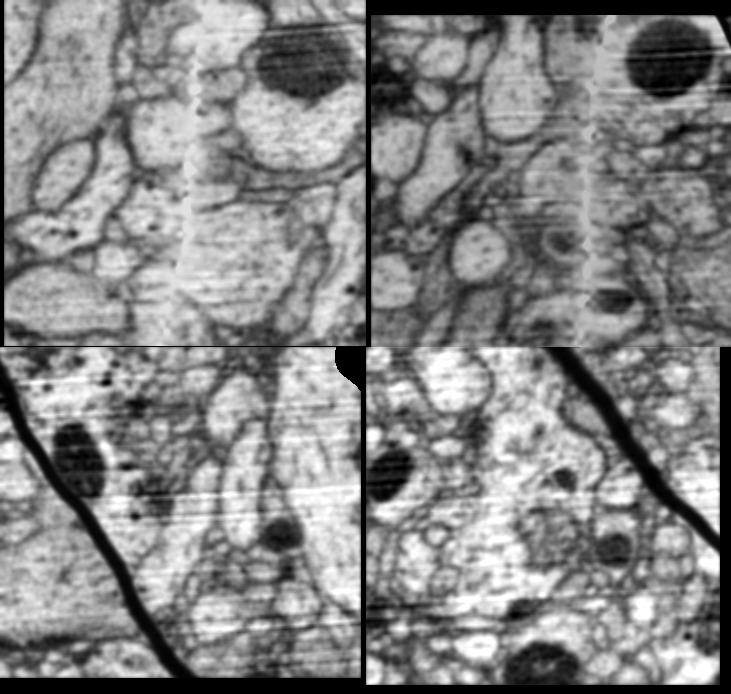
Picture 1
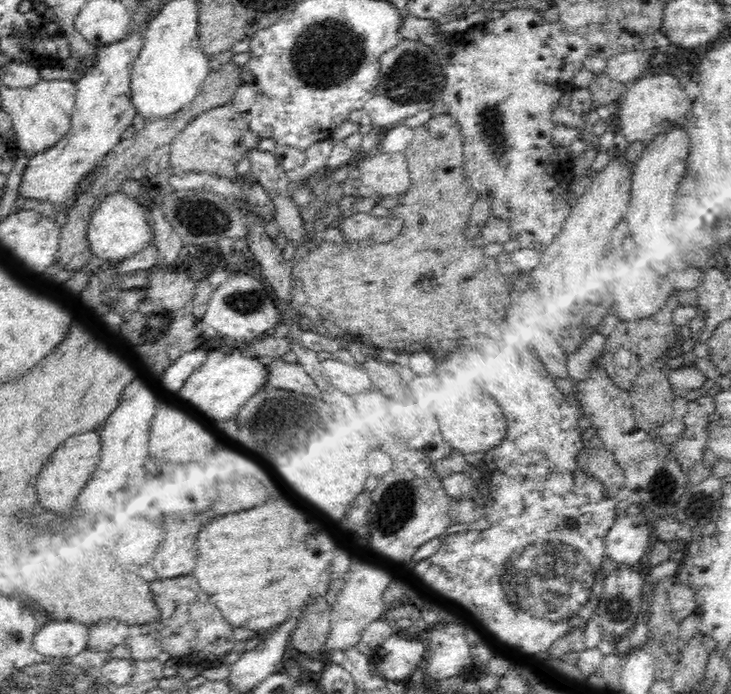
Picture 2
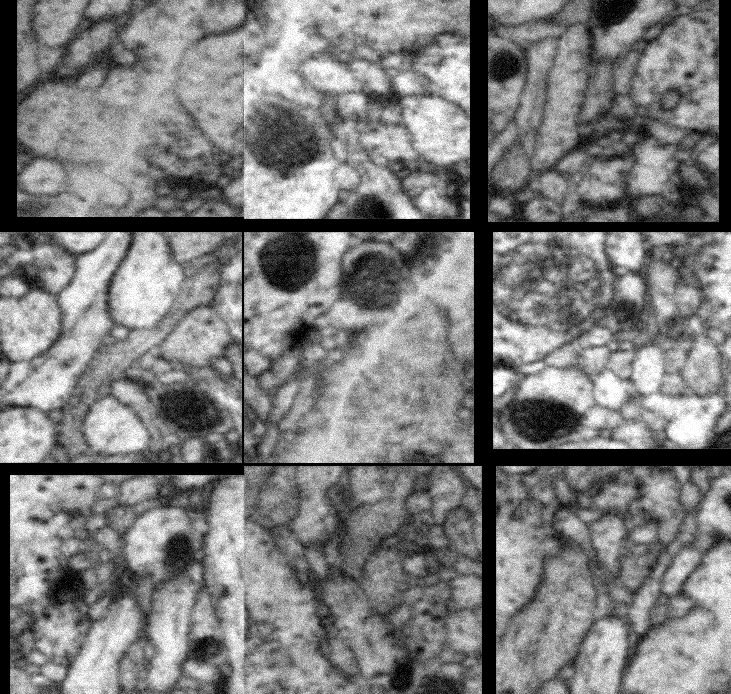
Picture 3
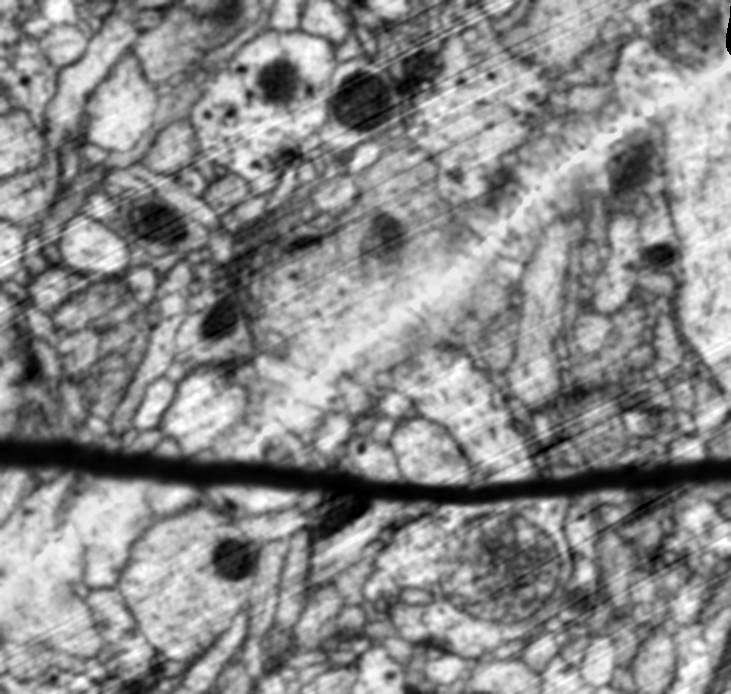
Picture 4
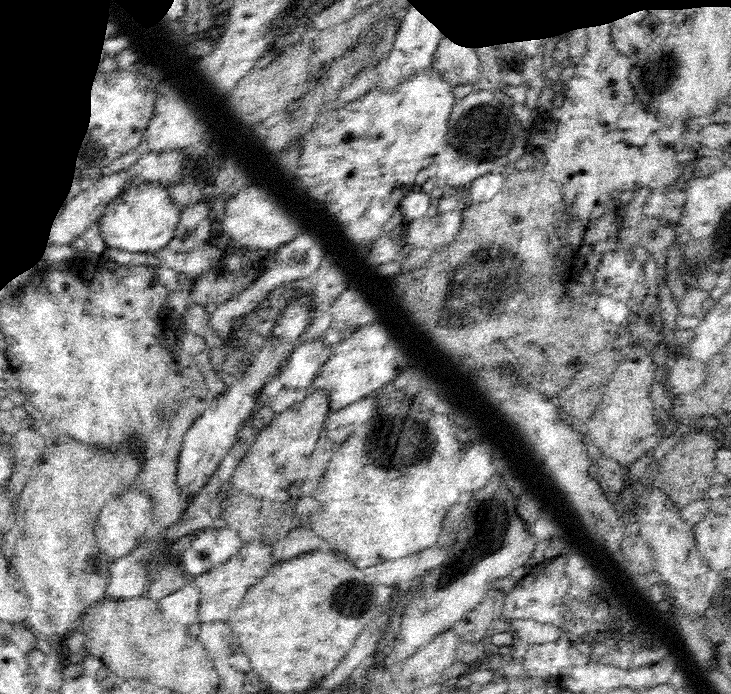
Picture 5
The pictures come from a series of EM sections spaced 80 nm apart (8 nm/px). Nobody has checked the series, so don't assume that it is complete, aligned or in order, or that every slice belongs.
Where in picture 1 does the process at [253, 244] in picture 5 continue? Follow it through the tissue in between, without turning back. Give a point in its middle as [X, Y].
[480, 253]

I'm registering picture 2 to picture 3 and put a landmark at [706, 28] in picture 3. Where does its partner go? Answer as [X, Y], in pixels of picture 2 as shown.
[485, 547]

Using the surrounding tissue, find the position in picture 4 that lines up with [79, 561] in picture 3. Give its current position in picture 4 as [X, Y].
[523, 171]

